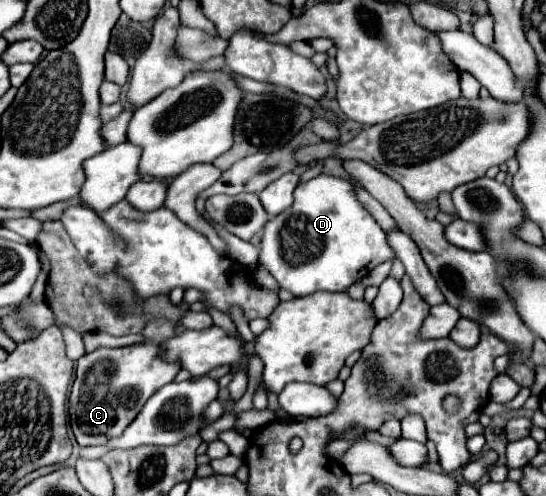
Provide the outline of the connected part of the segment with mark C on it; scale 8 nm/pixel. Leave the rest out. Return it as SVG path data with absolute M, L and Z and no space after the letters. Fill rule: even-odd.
M151 342L125 348L97 348L81 356L69 396L69 418L79 446L105 444L119 436L135 420L145 402L159 388L175 380L179 370L181 364L165 360L161 348Z

